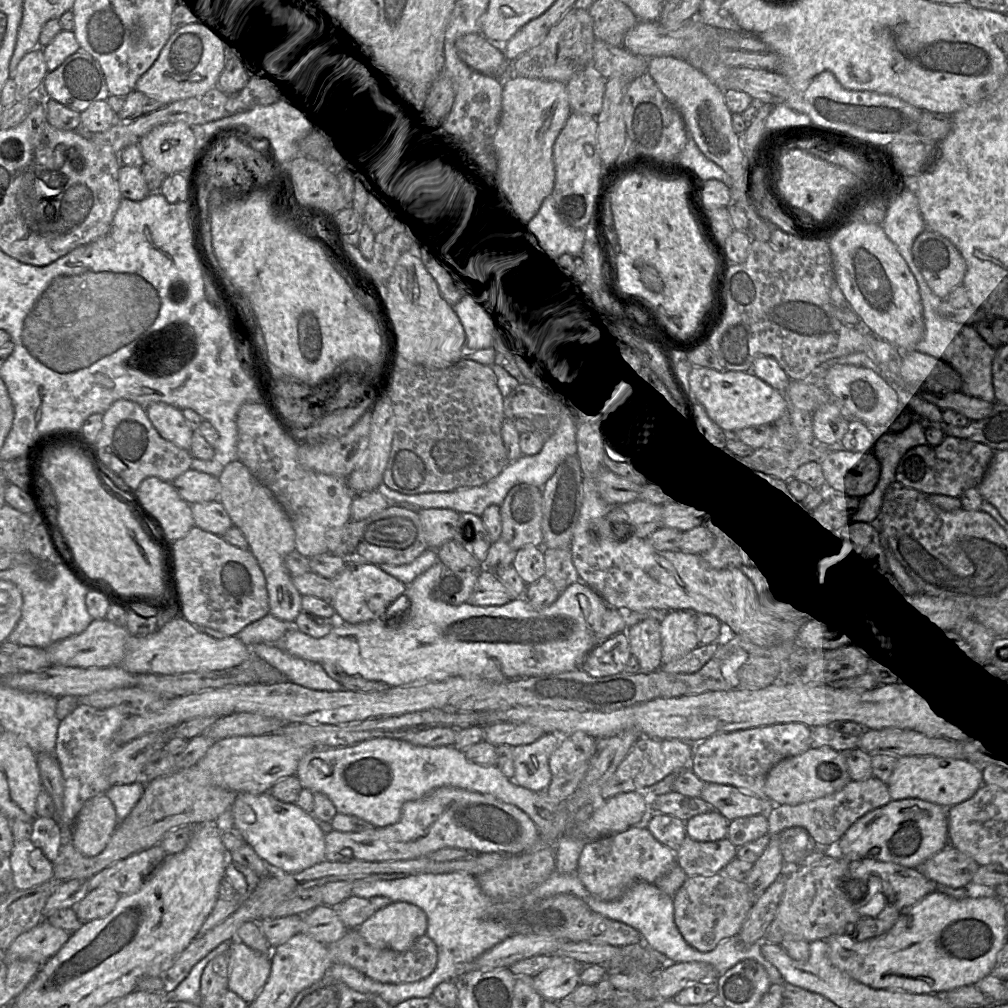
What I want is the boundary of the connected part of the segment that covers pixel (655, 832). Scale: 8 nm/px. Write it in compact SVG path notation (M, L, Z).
M651 813L647 829L663 845L674 853L685 839L685 823L675 817L661 813Z

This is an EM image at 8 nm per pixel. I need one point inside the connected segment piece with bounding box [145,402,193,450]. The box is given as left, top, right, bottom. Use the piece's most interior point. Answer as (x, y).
(169, 422)

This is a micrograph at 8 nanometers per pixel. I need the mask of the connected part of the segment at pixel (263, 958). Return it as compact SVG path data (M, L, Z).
M239 940L231 944L229 955L227 988L251 1003L269 977L270 956L249 948Z

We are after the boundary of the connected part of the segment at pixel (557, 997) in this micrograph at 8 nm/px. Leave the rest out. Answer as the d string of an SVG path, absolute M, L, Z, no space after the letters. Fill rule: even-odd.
M558 956L553 965L532 977L532 984L543 1001L559 1003L578 986L580 970L576 961Z

